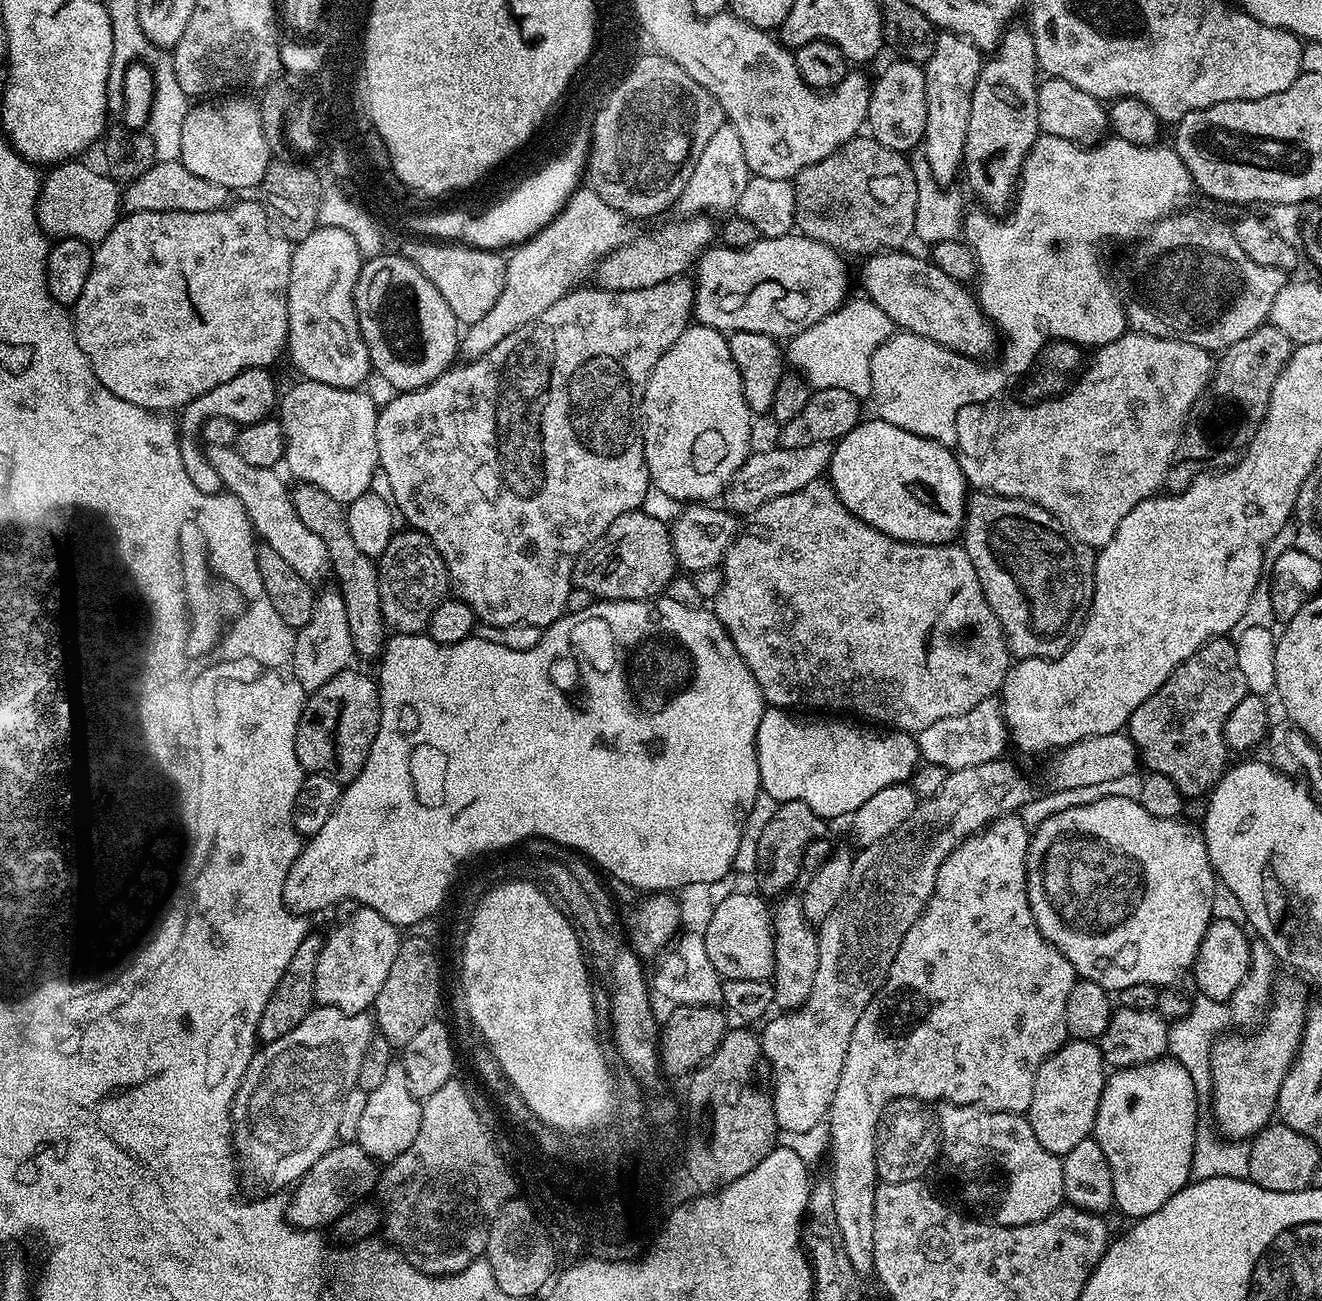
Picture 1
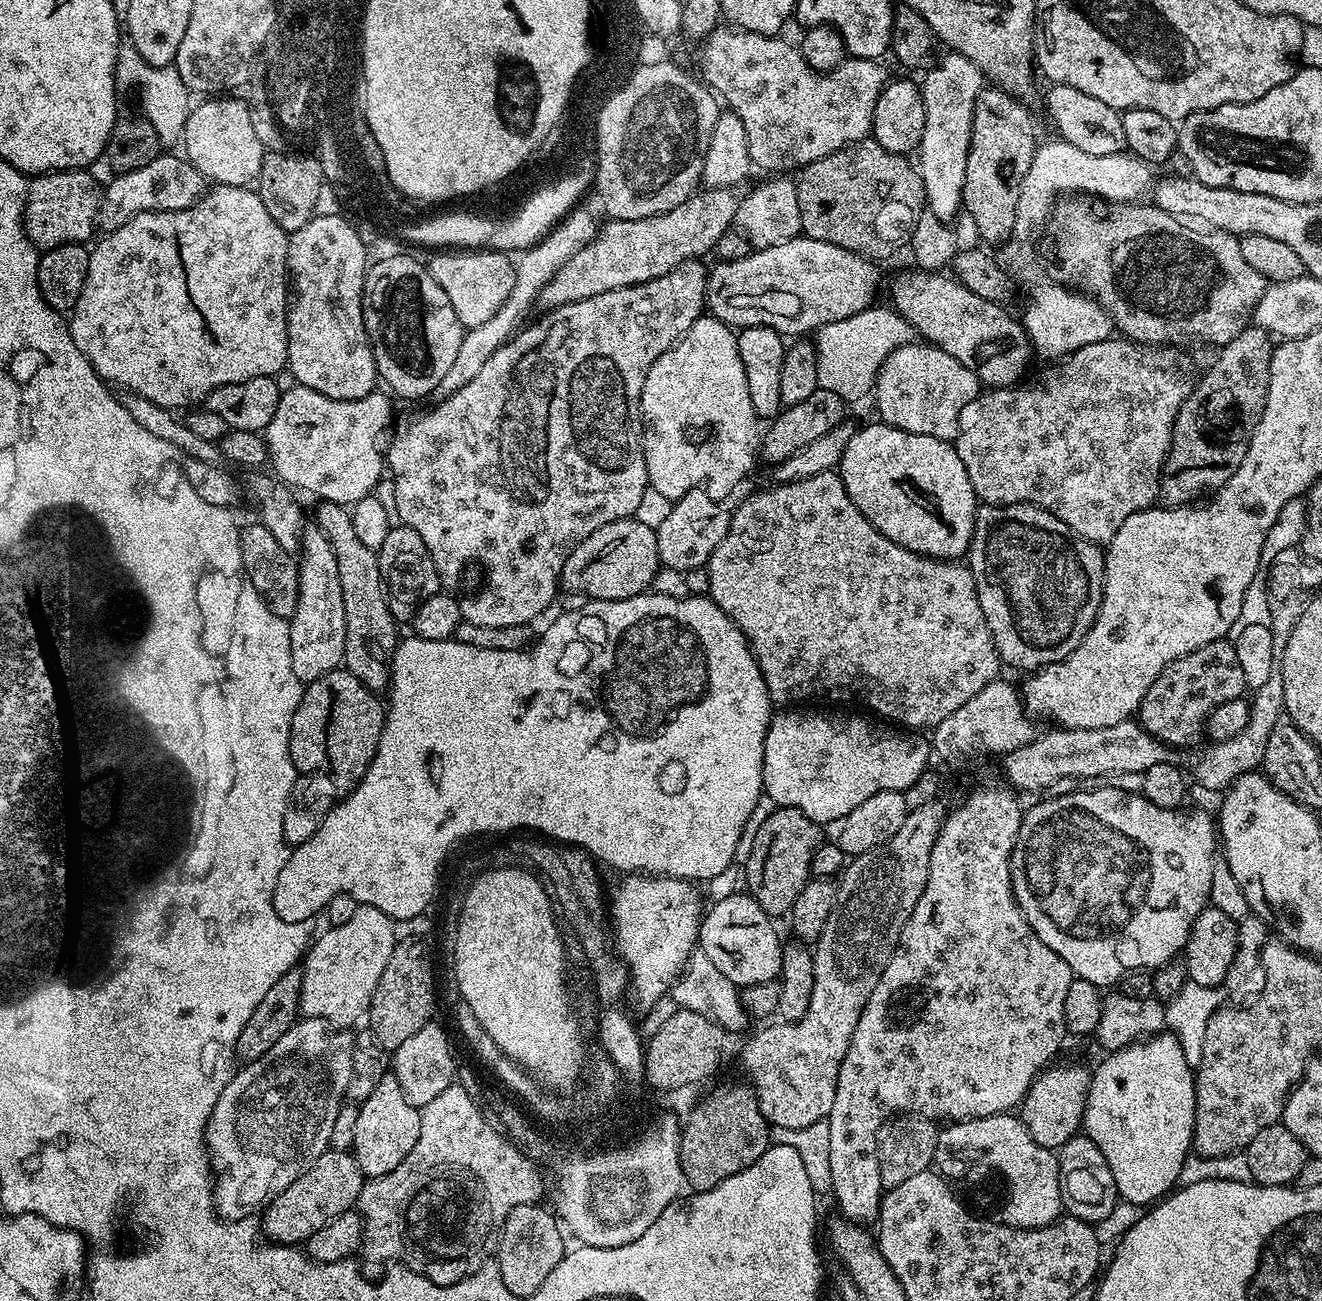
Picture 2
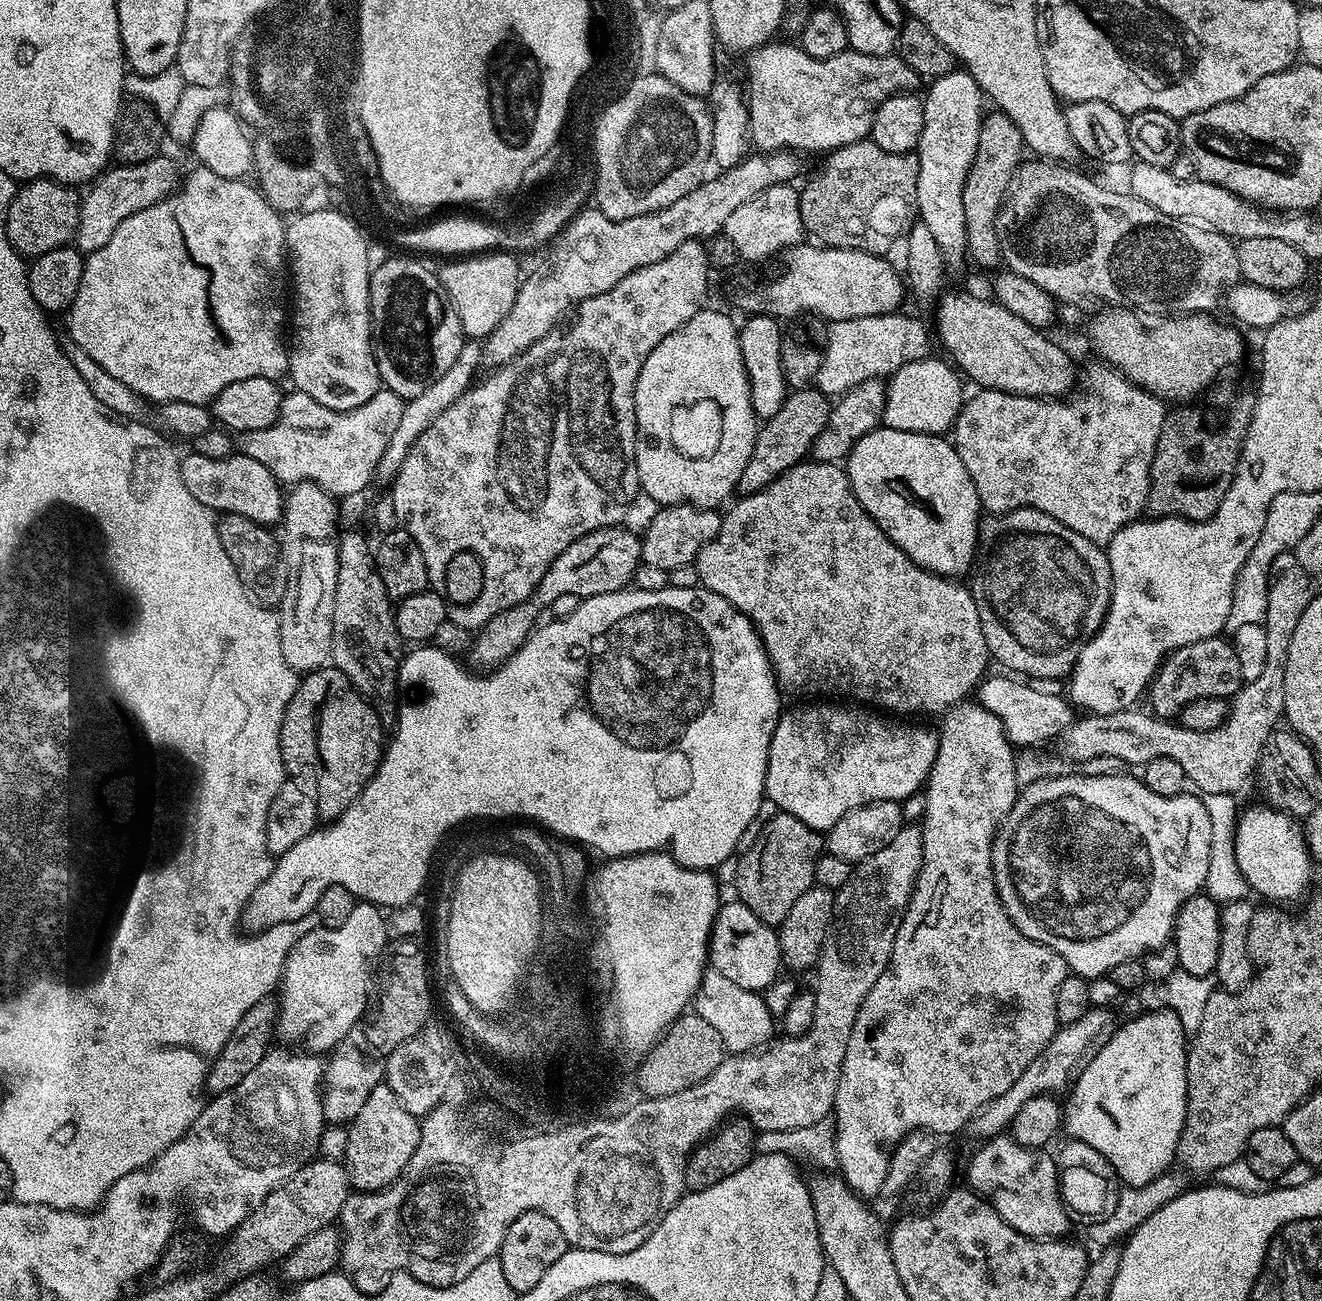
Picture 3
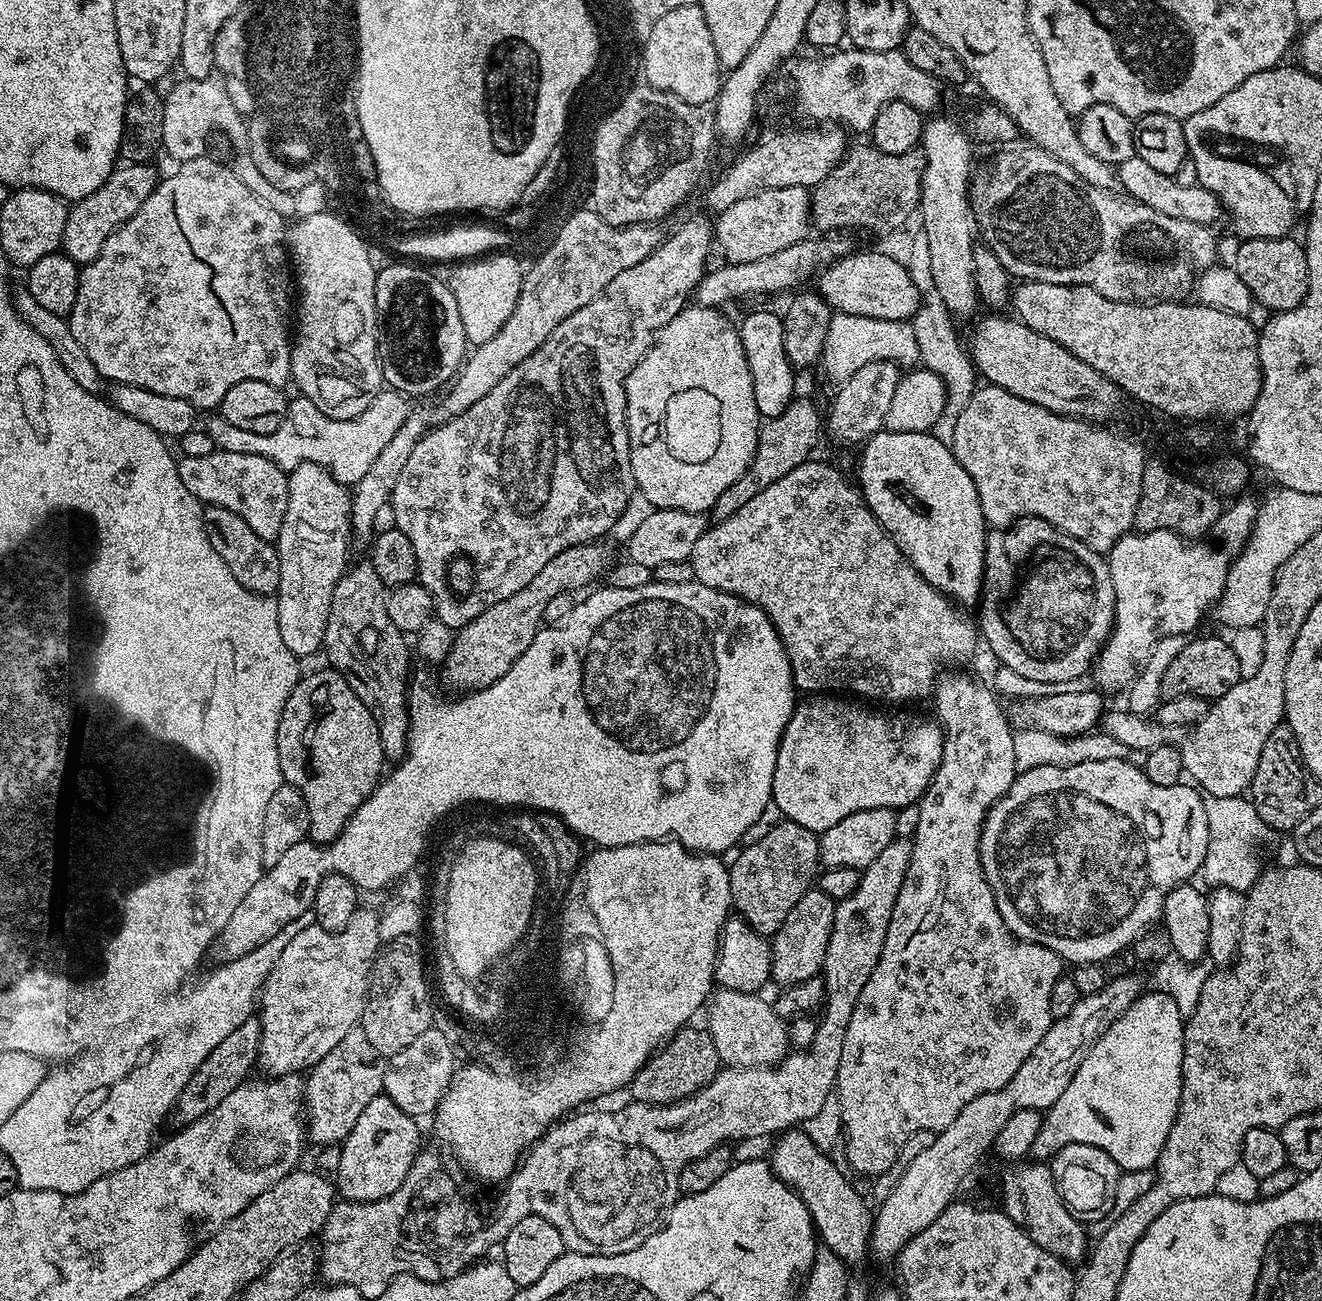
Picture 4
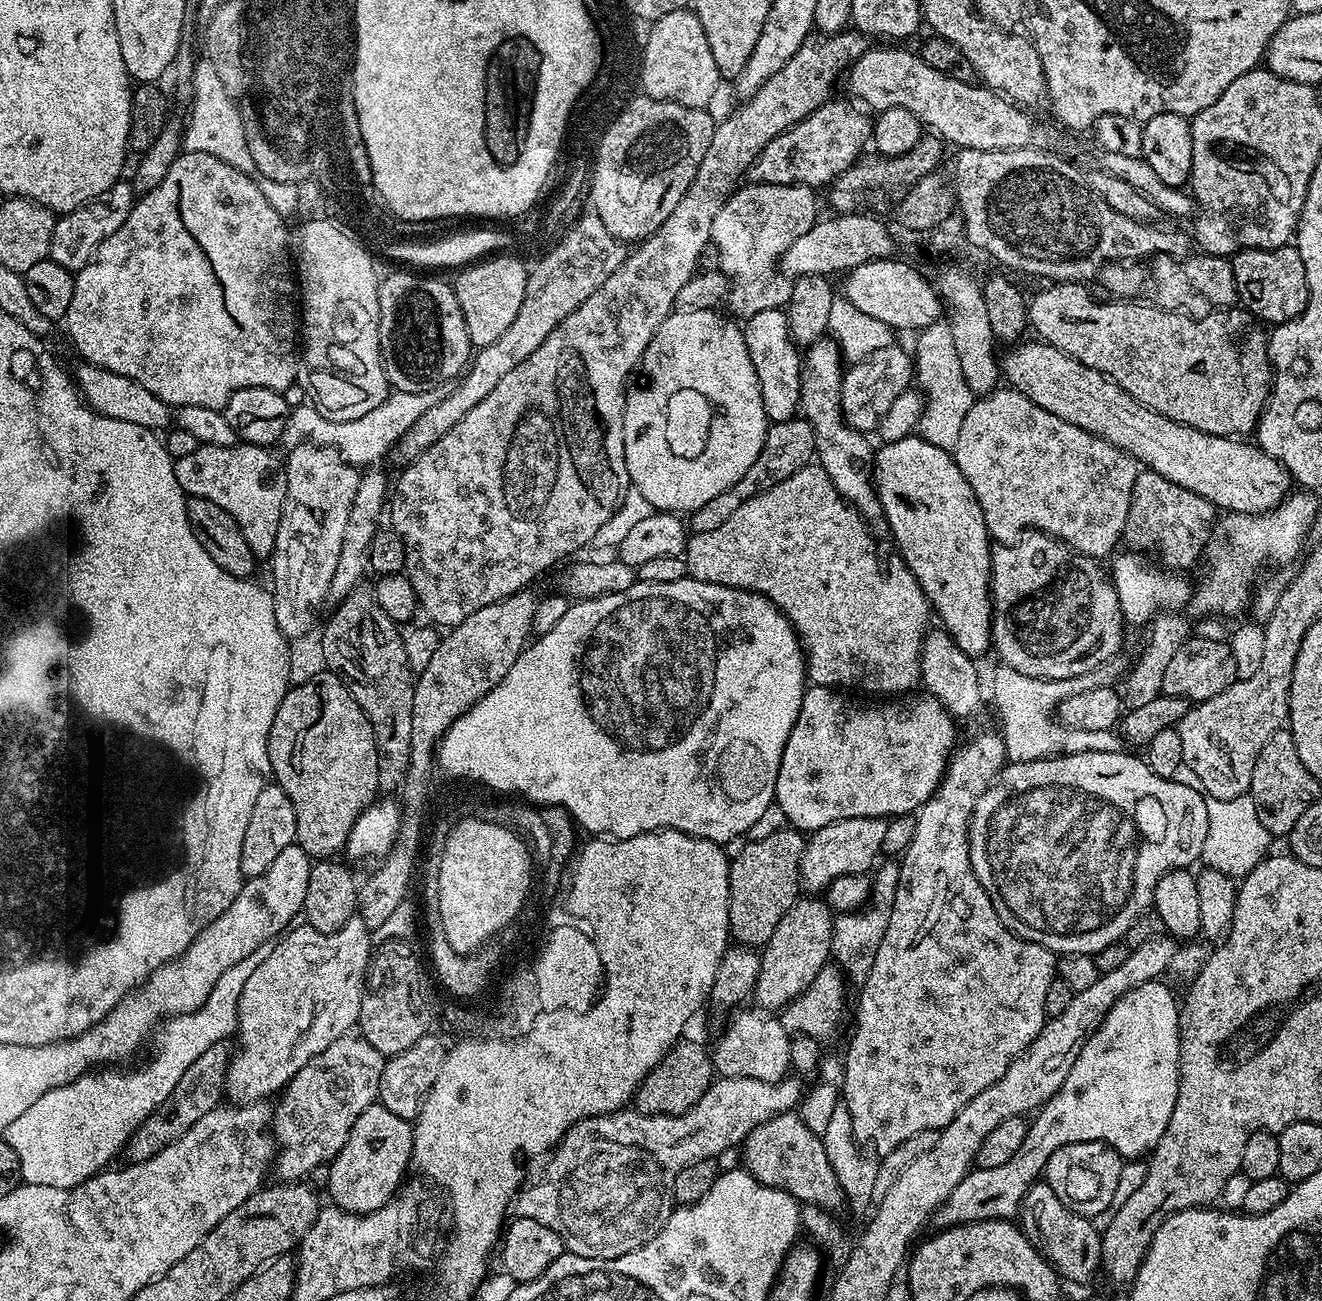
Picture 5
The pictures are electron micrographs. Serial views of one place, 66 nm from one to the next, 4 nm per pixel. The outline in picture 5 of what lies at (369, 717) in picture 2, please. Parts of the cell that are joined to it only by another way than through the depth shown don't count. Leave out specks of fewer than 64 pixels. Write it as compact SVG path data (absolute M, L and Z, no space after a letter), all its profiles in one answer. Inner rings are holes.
M316 670L313 671L311 675L316 679L316 684L322 684L322 698L324 698L324 714L322 714L322 720L310 730L310 734L306 736L306 742L304 742L304 748L302 748L302 750L290 750L290 752L302 752L302 754L300 754L300 756L302 756L302 758L300 758L300 760L302 760L300 776L275 776L274 782L283 790L286 794L286 798L290 800L294 808L294 818L296 819L295 844L310 858L332 858L337 855L335 852L338 851L339 848L341 851L341 849L347 845L350 834L354 830L354 822L358 822L358 818L368 809L368 805L377 799L378 793L380 792L380 787L378 786L378 750L374 742L372 727L366 718L366 714L362 710L362 706L358 706L358 702L354 702L350 690L346 690L344 683L340 681L334 673L327 670Z

